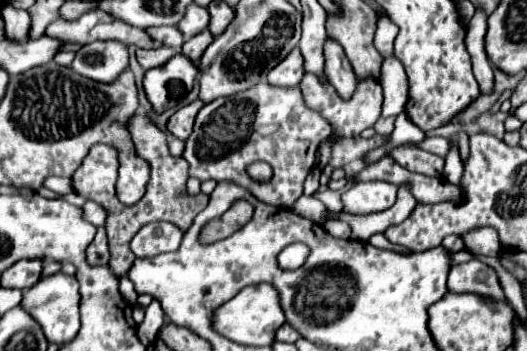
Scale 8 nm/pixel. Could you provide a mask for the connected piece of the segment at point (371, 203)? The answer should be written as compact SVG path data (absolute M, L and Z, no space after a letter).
M362 181L348 189L342 197L344 211L354 215L378 213L394 205L396 185L388 181Z

